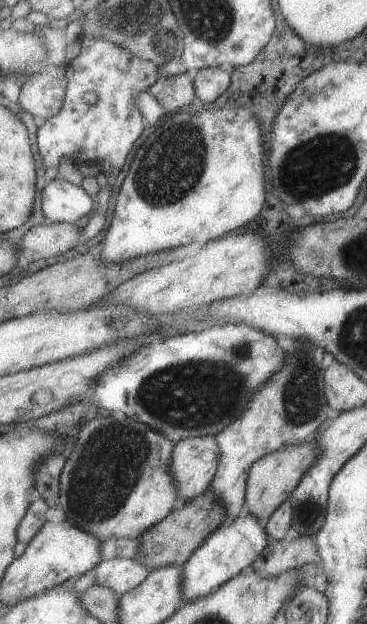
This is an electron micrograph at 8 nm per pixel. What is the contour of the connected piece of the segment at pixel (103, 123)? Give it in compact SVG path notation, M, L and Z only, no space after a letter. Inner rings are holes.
M104 37L81 38L81 43L80 54L67 64L69 85L62 112L47 119L38 129L37 141L47 168L58 170L64 158L71 158L78 164L86 164L86 160L88 163L110 162L113 168L104 175L109 185L100 188L96 197L98 207L88 224L82 228L81 242L84 242L98 236L98 232L106 226L106 212L112 196L110 187L120 168L126 164L126 158L132 152L136 140L144 134L148 125L137 96L150 90L158 78L155 62L134 56L128 49ZM86 92L94 92L98 96L97 103L88 104L84 100Z

